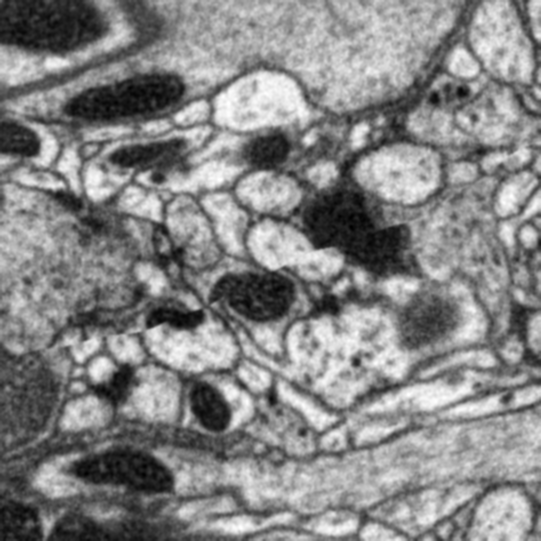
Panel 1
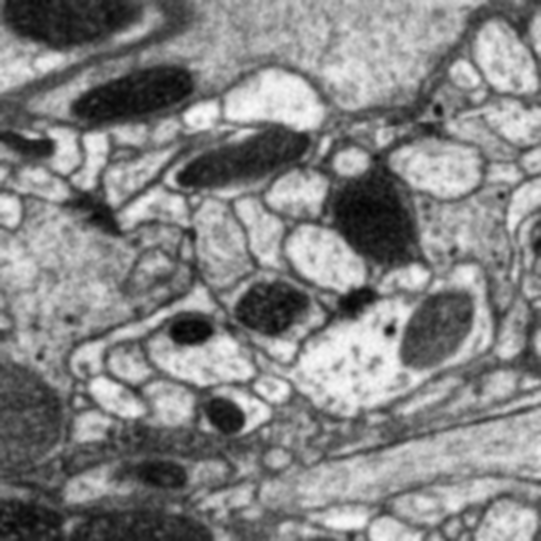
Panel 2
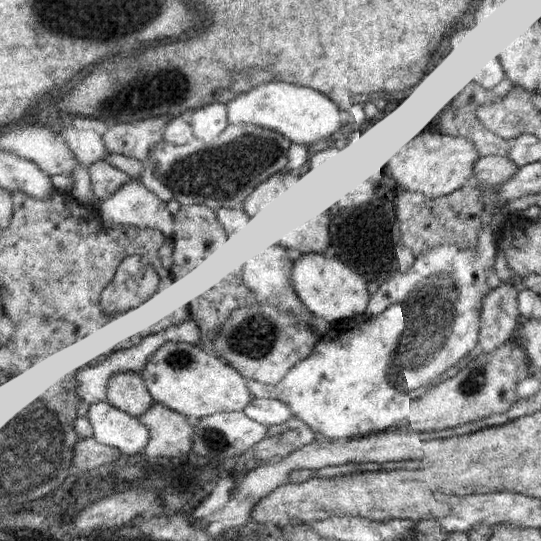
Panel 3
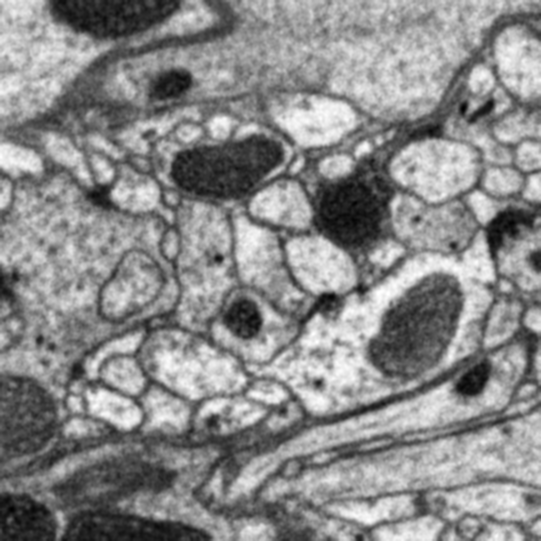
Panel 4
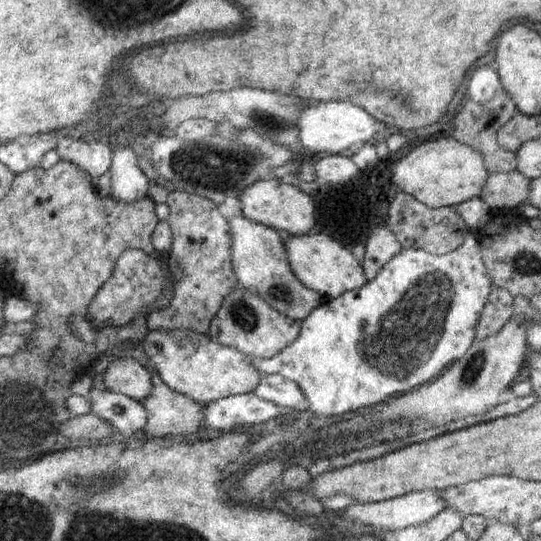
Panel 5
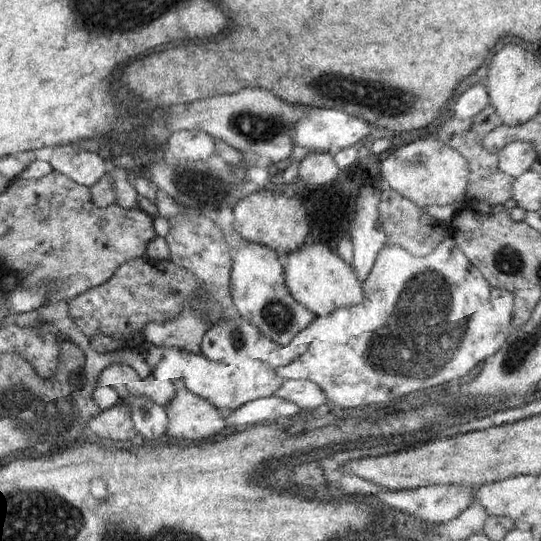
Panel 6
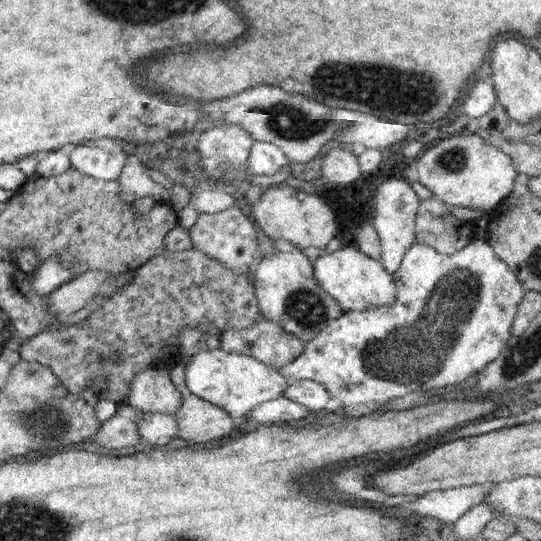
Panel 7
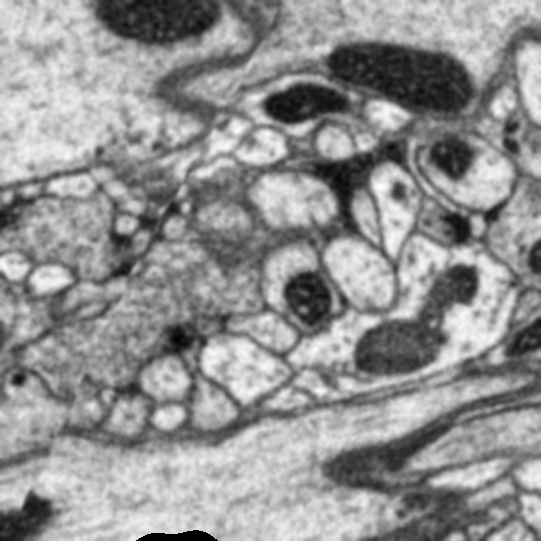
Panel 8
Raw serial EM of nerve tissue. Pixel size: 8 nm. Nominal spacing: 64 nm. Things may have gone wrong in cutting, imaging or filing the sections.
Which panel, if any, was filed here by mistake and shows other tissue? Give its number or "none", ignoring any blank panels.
none

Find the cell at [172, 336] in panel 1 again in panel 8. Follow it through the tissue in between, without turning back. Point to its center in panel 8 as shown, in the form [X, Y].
[246, 370]

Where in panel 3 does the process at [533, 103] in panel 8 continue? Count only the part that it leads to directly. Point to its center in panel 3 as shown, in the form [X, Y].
[527, 49]

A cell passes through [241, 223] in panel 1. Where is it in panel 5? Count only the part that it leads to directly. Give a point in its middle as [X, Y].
[260, 262]

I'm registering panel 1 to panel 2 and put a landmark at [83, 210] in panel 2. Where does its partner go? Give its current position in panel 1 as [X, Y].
[62, 196]

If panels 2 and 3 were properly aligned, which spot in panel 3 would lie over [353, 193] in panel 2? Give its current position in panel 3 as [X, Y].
[357, 220]

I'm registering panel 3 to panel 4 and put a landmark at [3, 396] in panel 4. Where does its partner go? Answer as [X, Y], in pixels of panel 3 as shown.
[16, 422]

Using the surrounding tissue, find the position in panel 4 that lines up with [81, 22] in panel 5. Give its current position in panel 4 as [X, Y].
[72, 24]

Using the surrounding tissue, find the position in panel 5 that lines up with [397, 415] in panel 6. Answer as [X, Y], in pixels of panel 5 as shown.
[381, 420]

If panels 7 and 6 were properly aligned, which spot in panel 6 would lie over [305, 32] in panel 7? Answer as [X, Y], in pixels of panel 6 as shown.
[303, 39]

